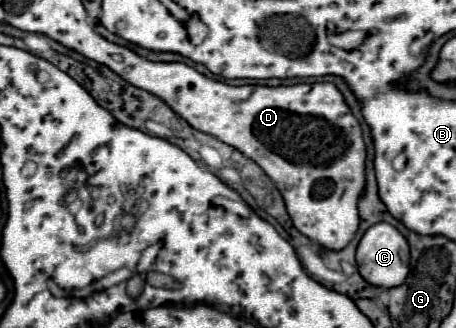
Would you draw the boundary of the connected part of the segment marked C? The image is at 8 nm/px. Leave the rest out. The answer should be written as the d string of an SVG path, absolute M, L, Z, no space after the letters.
M375 223L365 231L357 247L357 265L361 277L375 287L397 287L409 273L409 245L407 239L389 223Z

